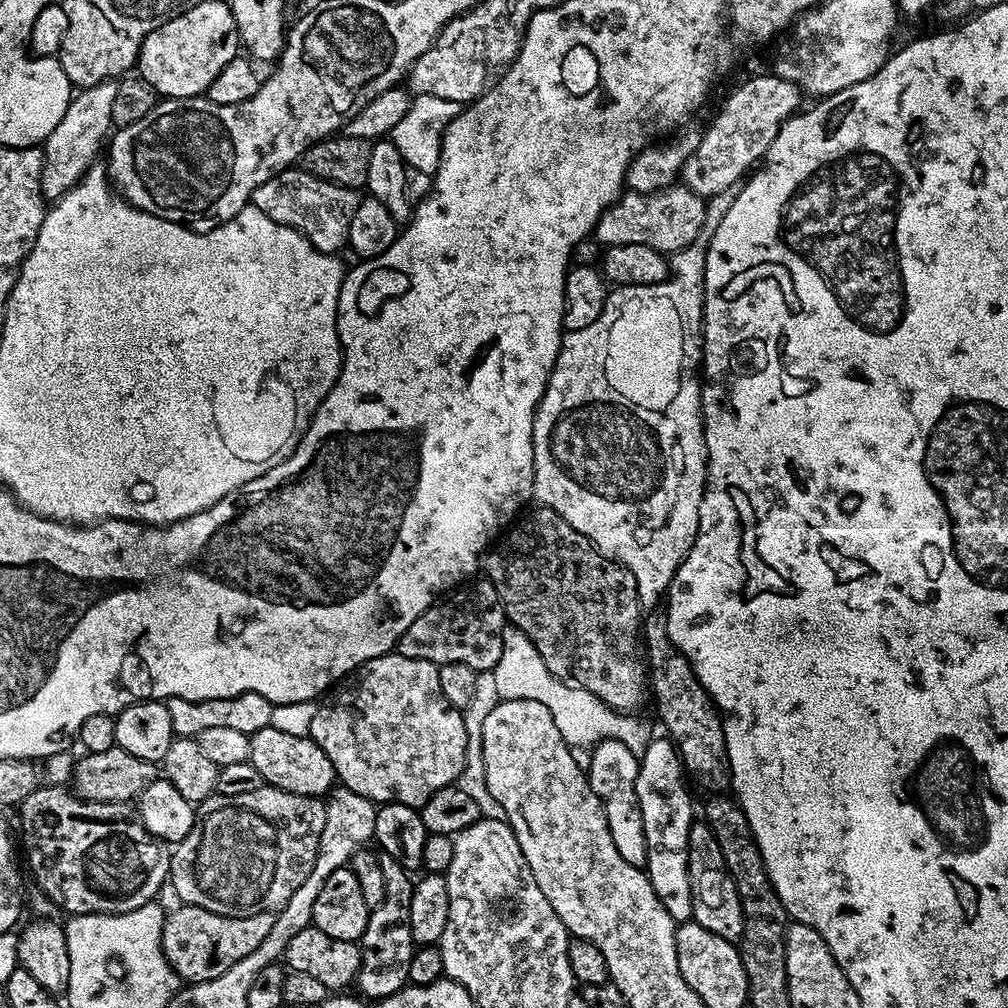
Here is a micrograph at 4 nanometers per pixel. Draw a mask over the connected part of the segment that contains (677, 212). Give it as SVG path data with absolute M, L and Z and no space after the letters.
M683 186L665 188L663 192L653 192L650 196L628 190L600 215L594 239L601 246L641 244L665 254L675 254L701 236L705 203L705 197Z

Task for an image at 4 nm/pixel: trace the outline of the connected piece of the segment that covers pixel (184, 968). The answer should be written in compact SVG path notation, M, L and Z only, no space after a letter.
M180 904L164 917L162 950L166 954L166 962L170 962L181 981L201 984L210 978L218 978L218 974L226 974L234 962L246 958L250 950L258 950L270 926L274 926L274 915L271 912L234 918L214 914L193 904Z

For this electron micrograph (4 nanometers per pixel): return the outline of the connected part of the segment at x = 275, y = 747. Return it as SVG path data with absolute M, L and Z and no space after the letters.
M266 727L249 735L248 763L258 770L261 781L273 788L281 788L303 796L323 797L332 791L338 777L330 758L312 740L311 736L294 737L283 730Z

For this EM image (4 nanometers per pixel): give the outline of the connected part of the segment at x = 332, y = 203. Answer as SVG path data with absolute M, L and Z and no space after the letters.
M293 166L258 186L250 204L262 210L262 214L274 218L274 222L297 228L318 250L336 254L348 243L350 218L354 218L354 210L358 210L361 199L357 189L323 180Z

